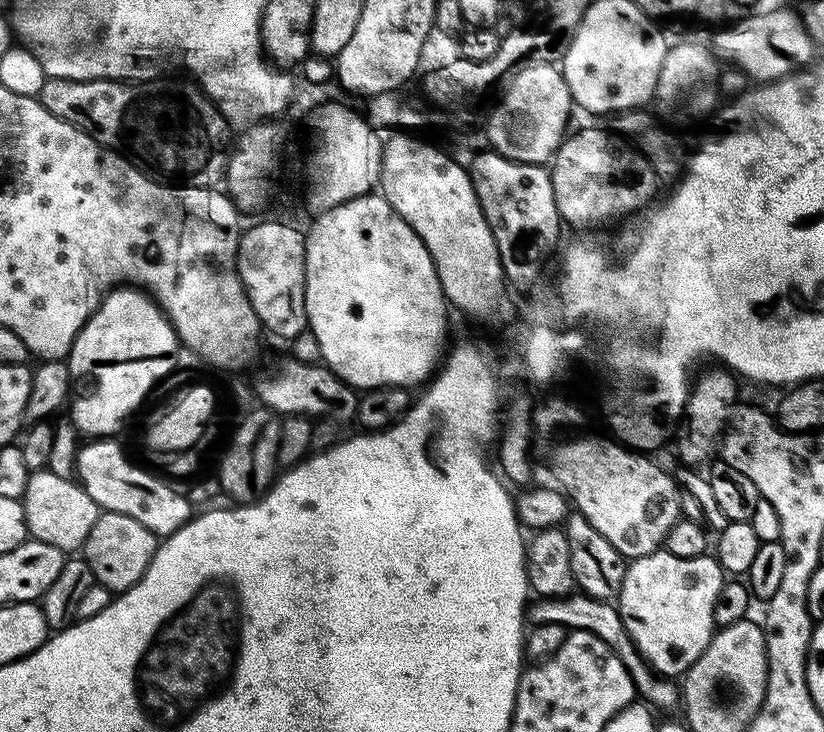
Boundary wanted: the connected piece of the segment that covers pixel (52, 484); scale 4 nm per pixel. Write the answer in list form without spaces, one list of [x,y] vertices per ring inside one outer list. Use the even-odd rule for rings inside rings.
[[[36,470],[29,475],[28,484],[22,495],[24,505],[24,522],[28,527],[31,539],[41,540],[50,546],[63,548],[65,553],[83,549],[84,539],[96,519],[100,517],[102,509],[97,505],[83,484],[69,478],[65,473],[51,470]]]

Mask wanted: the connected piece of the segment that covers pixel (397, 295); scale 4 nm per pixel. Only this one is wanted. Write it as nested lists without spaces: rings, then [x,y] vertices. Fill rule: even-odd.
[[[380,194],[356,196],[354,199],[347,200],[346,203],[340,203],[329,216],[332,216],[329,220],[313,222],[312,233],[307,233],[304,242],[304,305],[308,315],[308,328],[314,334],[314,338],[318,338],[321,361],[353,390],[361,390],[360,388],[412,388],[415,384],[423,385],[425,382],[431,381],[434,373],[441,367],[446,356],[446,349],[449,347],[448,312],[450,313],[450,308],[445,301],[444,291],[440,289],[440,279],[426,246]]]

